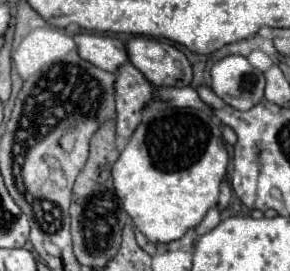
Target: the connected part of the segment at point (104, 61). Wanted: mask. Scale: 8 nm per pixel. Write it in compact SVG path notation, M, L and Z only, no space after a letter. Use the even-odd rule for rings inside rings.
M79 33L73 39L79 57L87 59L91 65L103 71L115 73L117 67L127 61L125 45L119 39L107 35L91 35L91 33Z

